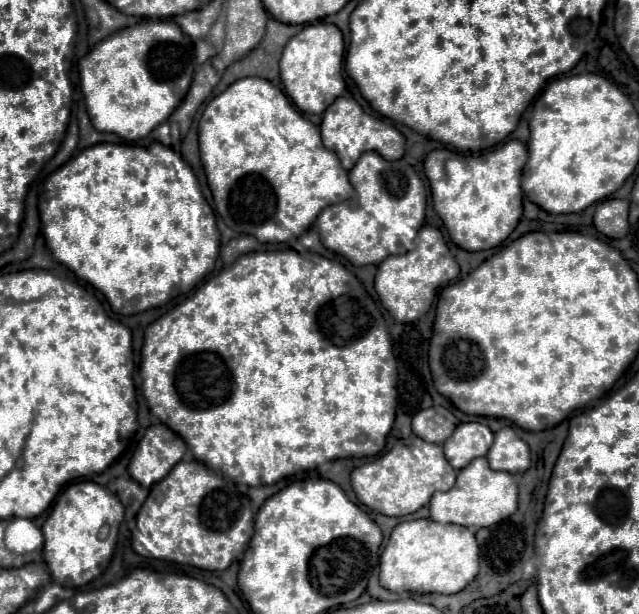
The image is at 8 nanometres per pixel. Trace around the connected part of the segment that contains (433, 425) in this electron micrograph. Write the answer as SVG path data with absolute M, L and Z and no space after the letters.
M433 406L413 416L413 432L425 442L433 444L443 444L449 434L453 434L455 426L457 418L443 406Z

